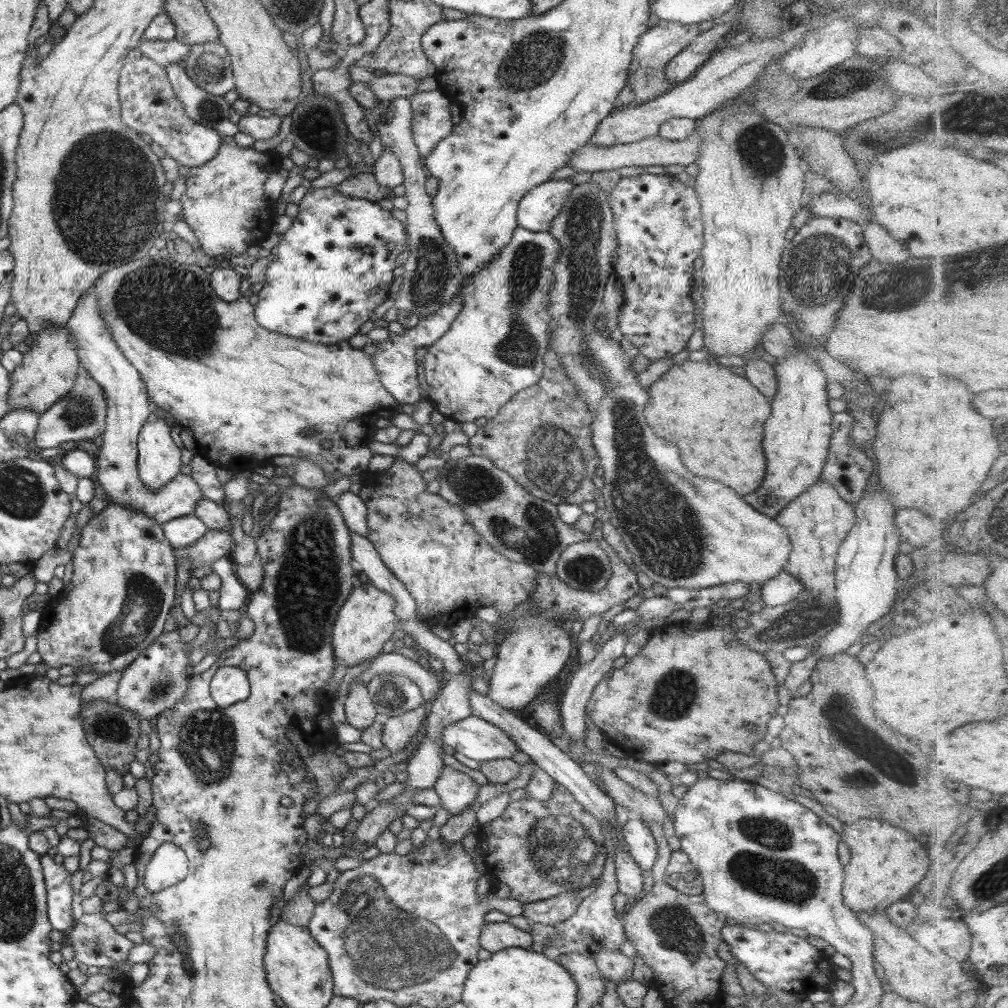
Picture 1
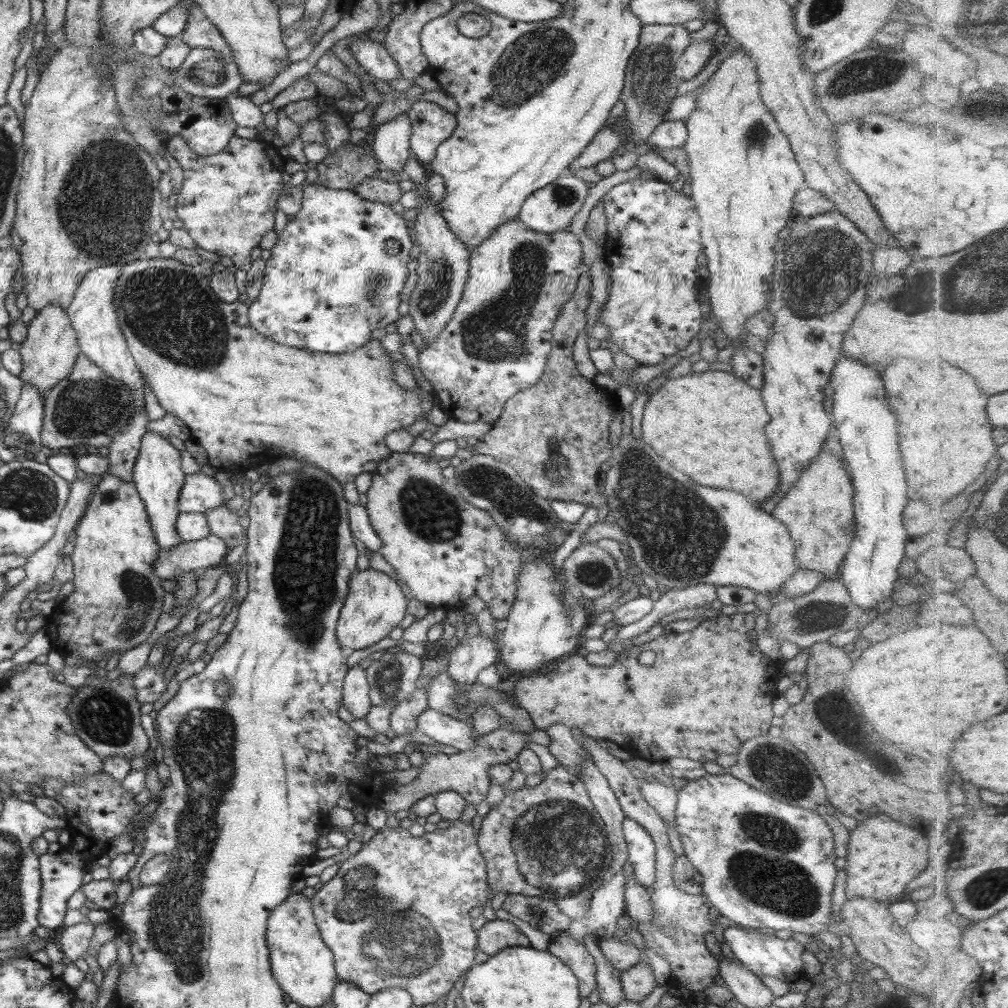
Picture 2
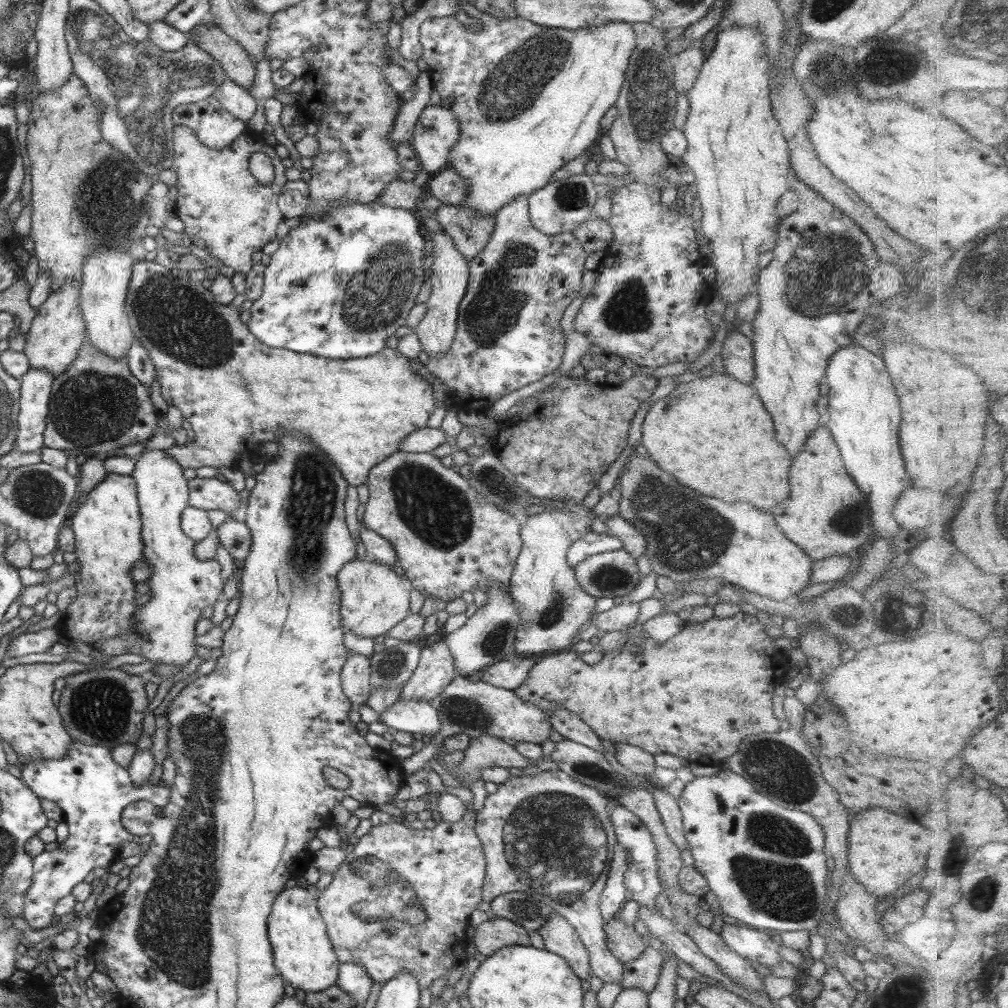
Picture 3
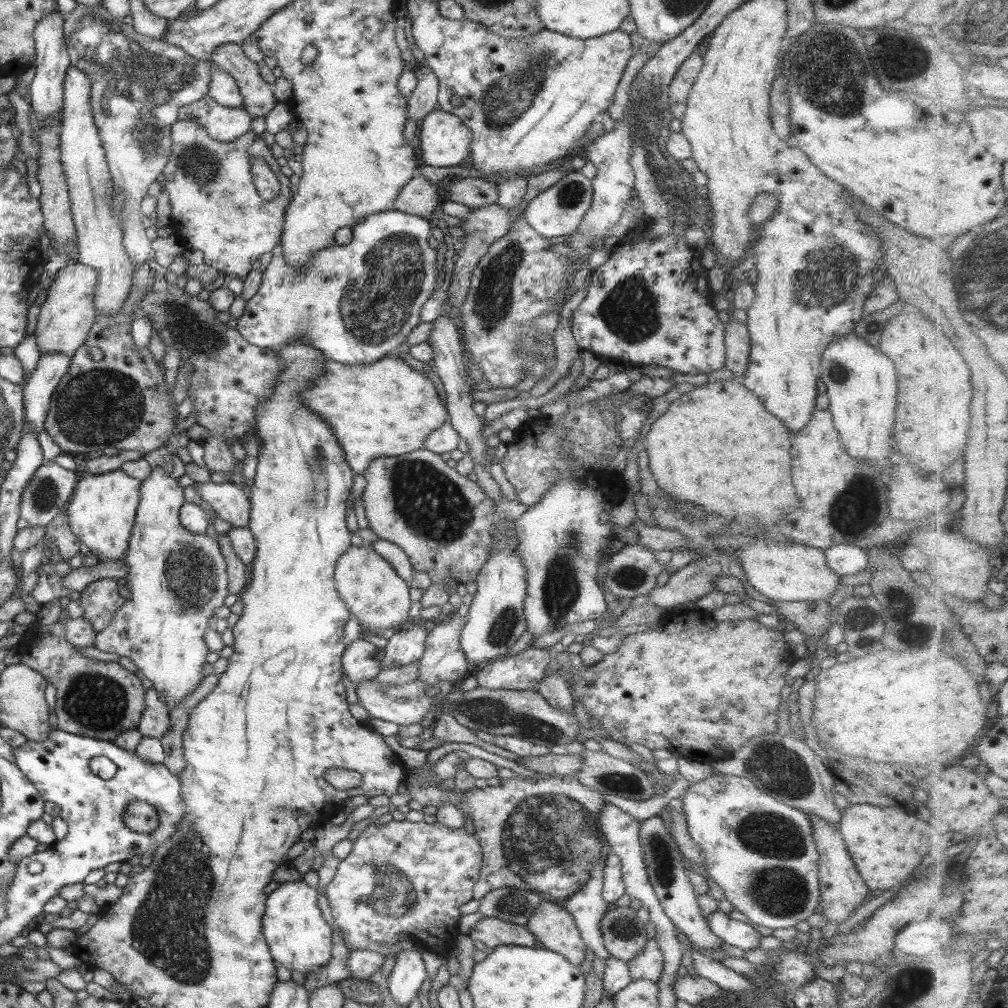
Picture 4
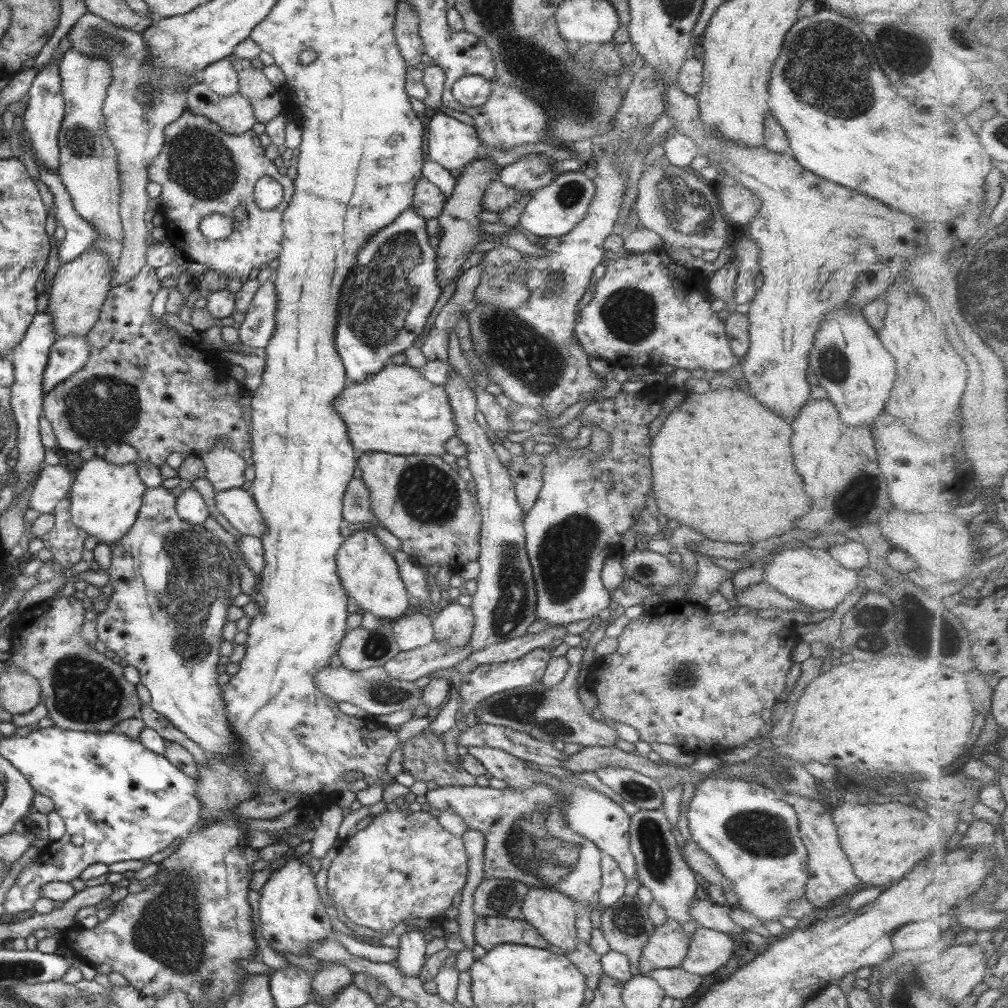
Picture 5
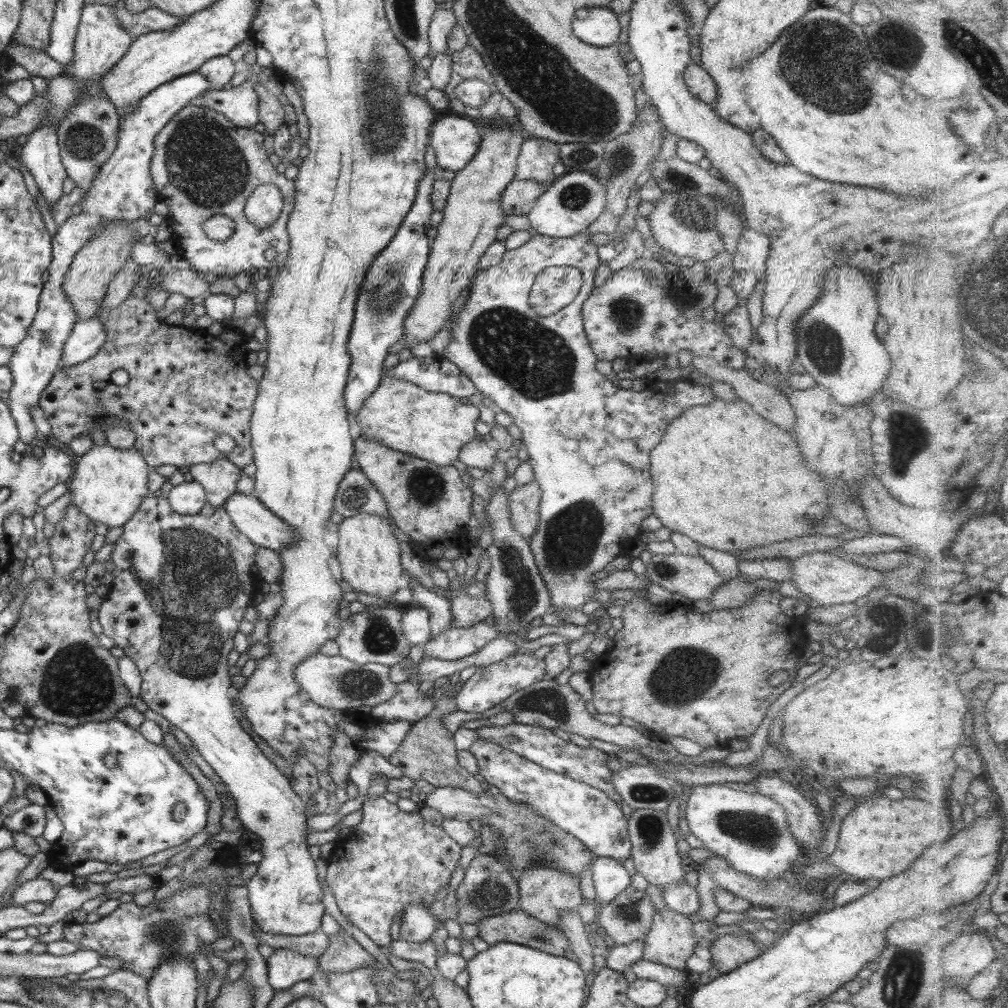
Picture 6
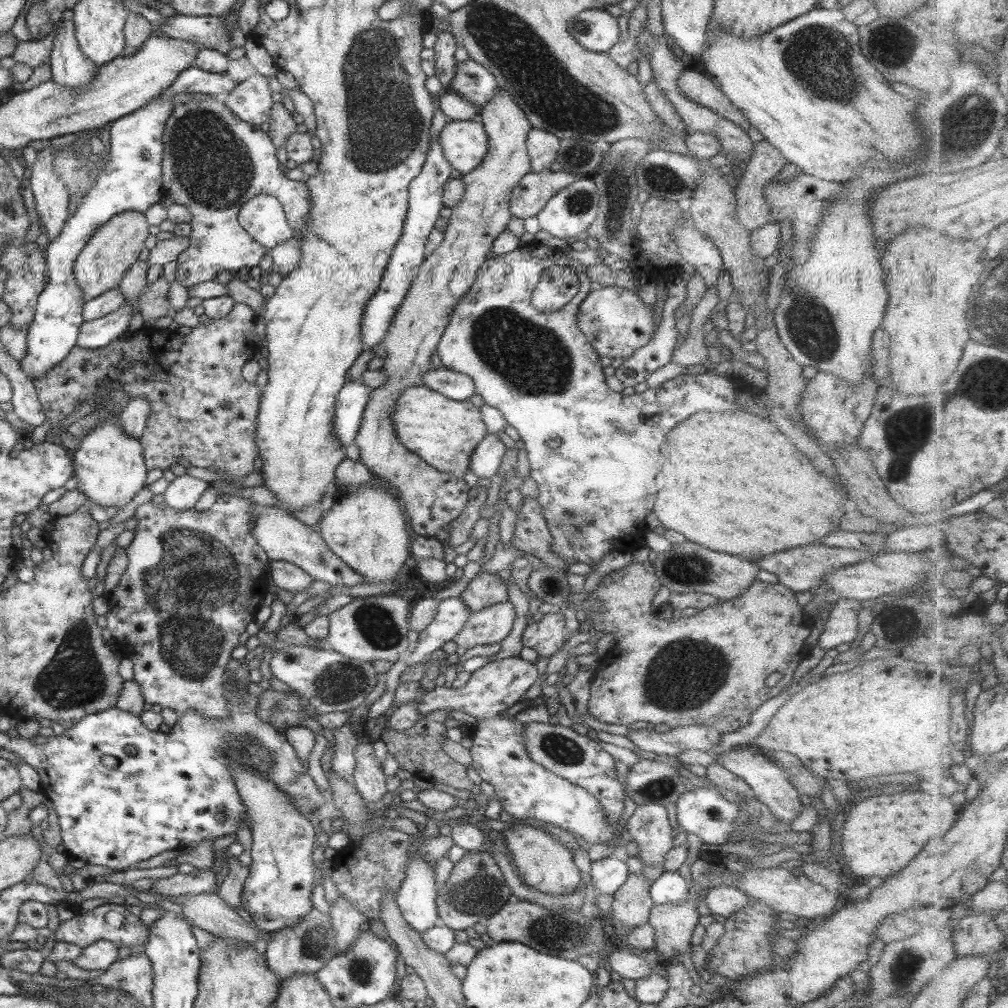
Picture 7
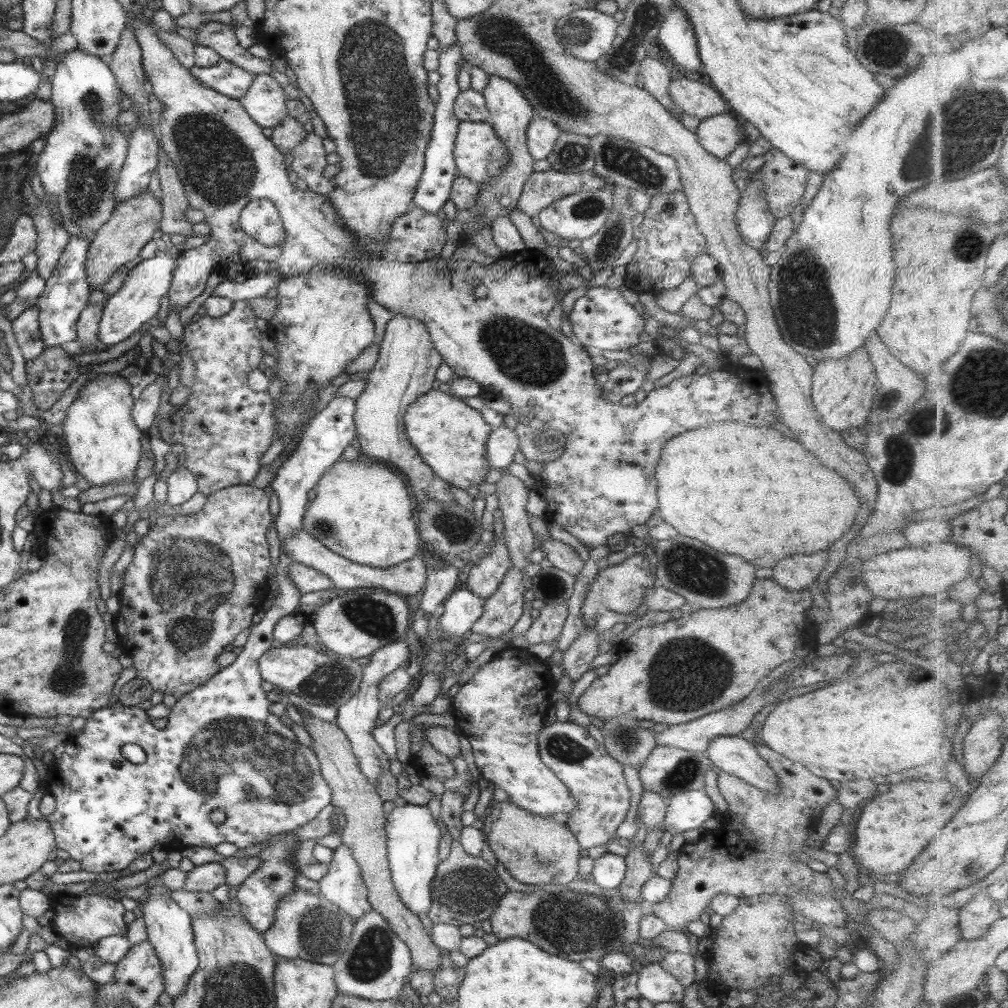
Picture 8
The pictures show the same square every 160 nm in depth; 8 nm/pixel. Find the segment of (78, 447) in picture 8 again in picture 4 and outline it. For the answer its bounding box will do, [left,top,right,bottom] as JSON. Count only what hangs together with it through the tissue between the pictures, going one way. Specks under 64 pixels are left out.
[65,469,140,562]

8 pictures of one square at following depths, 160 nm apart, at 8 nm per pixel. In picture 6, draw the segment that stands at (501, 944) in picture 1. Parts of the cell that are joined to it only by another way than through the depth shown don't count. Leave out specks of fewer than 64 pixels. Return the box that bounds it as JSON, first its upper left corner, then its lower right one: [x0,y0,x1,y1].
[477,909,569,956]

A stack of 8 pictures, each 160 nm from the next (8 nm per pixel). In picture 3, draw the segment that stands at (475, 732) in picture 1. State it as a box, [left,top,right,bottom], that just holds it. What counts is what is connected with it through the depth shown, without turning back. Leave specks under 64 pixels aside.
[379,699,442,738]

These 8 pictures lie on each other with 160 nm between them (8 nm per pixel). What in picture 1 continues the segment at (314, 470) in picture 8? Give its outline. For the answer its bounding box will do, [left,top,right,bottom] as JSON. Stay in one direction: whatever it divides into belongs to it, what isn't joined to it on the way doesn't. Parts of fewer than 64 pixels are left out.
[253,187,408,344]

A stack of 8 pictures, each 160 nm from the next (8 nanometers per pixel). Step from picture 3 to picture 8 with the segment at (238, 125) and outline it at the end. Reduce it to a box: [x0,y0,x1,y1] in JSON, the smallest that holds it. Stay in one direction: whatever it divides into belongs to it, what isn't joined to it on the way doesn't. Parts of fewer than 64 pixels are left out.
[238,74,287,128]

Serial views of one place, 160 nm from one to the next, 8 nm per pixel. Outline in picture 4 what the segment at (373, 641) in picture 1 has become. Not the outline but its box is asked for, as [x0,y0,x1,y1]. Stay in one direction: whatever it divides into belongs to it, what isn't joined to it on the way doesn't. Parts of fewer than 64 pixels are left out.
[334,541,409,629]

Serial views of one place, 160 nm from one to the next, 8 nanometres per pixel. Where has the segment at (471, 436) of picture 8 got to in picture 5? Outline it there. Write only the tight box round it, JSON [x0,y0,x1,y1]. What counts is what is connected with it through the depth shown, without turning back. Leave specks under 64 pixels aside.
[332,361,456,456]

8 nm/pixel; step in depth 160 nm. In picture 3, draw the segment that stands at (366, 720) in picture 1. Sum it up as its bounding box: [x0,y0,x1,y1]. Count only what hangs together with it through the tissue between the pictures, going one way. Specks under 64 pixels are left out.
[340,653,369,709]

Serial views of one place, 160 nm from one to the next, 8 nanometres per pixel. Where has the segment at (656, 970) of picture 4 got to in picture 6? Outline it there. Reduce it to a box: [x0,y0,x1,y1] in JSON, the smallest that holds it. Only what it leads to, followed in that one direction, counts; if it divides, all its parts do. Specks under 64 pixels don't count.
[642,908,697,970]

